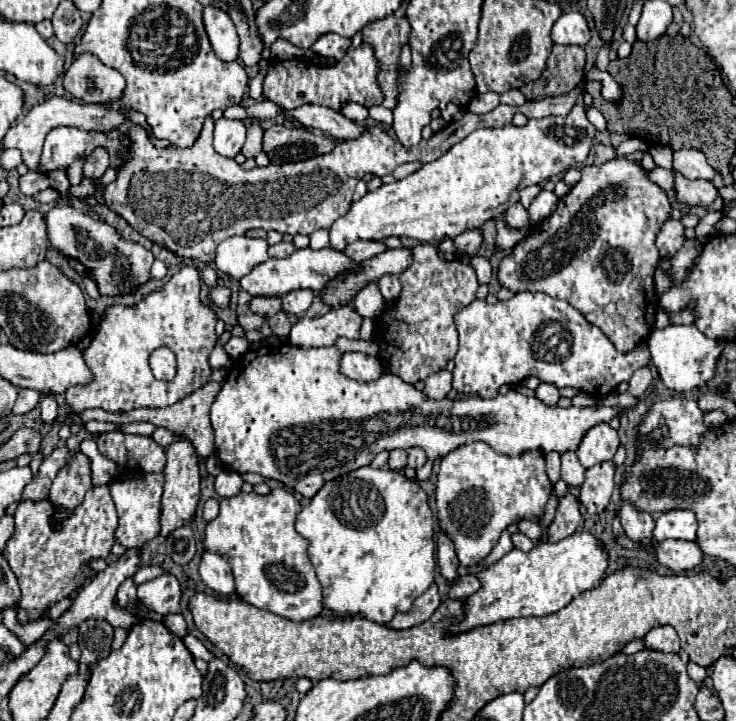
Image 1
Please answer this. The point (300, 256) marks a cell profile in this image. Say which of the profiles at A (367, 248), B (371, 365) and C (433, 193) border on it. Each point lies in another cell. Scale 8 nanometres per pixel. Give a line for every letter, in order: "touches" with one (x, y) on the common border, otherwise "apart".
A: touches (348, 257)
B: apart
C: touches (336, 249)

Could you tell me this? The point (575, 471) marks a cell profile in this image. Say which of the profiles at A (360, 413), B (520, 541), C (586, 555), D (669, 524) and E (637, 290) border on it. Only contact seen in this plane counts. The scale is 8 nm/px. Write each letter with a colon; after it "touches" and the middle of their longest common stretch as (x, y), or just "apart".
A: touches (567, 450)
B: apart
C: apart
D: apart
E: apart

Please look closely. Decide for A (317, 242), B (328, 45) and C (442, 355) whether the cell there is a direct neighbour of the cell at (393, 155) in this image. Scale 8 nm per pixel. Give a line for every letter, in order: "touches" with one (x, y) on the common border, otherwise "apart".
A: touches (318, 229)
B: apart
C: apart

